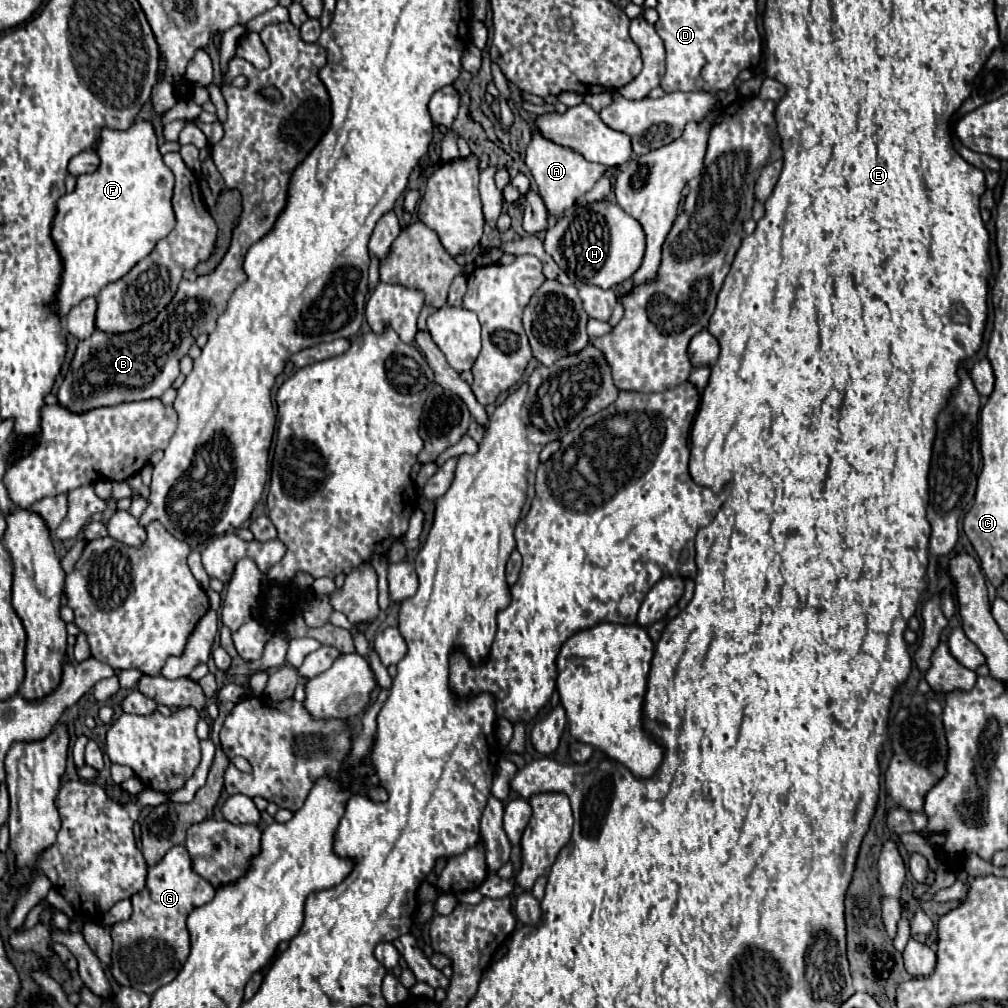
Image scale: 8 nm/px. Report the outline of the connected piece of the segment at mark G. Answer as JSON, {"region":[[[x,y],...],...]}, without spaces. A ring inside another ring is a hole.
{"region":[[[184,845],[172,847],[172,851],[168,851],[168,855],[164,855],[164,859],[156,867],[148,869],[146,887],[132,897],[132,917],[124,923],[114,923],[110,929],[112,941],[114,941],[112,967],[110,967],[112,977],[120,985],[140,989],[148,995],[152,995],[162,985],[170,983],[180,973],[180,969],[184,967],[184,963],[190,955],[190,933],[186,927],[186,917],[192,909],[208,903],[214,897],[214,891],[216,889],[212,887],[212,883],[208,883],[208,879],[204,879],[204,877],[196,875],[196,871],[192,871],[192,859],[190,859],[186,847]]]}

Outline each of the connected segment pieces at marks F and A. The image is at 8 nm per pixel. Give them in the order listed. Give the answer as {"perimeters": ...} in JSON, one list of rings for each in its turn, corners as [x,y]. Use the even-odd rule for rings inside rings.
{"perimeters":[[[[134,123],[128,131],[102,131],[102,143],[98,145],[100,167],[92,175],[80,175],[76,189],[66,193],[56,203],[56,215],[52,221],[52,241],[62,259],[62,277],[56,291],[56,299],[48,307],[64,319],[66,313],[76,307],[86,297],[96,297],[108,283],[124,277],[138,261],[142,261],[154,247],[156,241],[166,237],[174,227],[172,211],[172,187],[174,175],[164,165],[162,155],[158,153],[156,135],[150,123]]],[[[532,131],[532,141],[526,147],[526,165],[532,171],[532,177],[538,185],[540,197],[544,199],[548,215],[554,215],[554,217],[560,217],[560,215],[564,215],[564,211],[574,207],[576,201],[582,195],[586,195],[594,187],[594,183],[602,177],[602,173],[606,171],[604,165],[586,161],[572,149],[560,147],[560,145],[544,139],[538,131]]]]}

